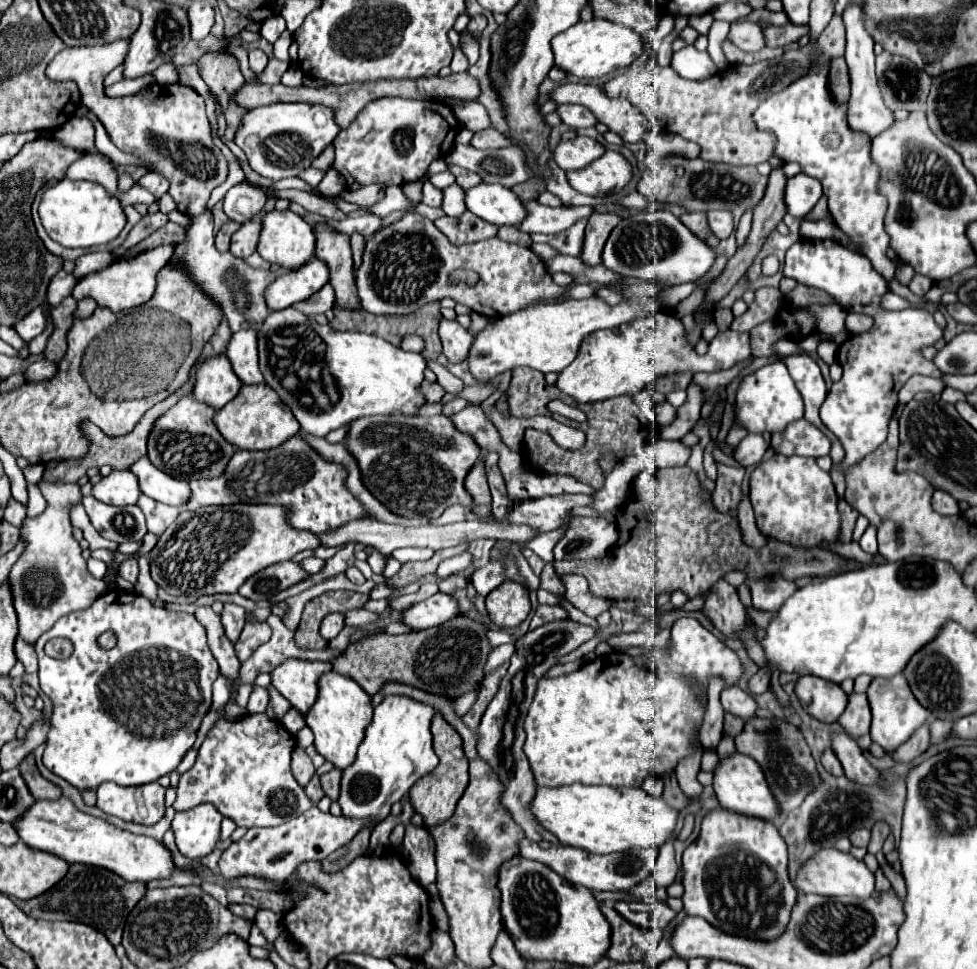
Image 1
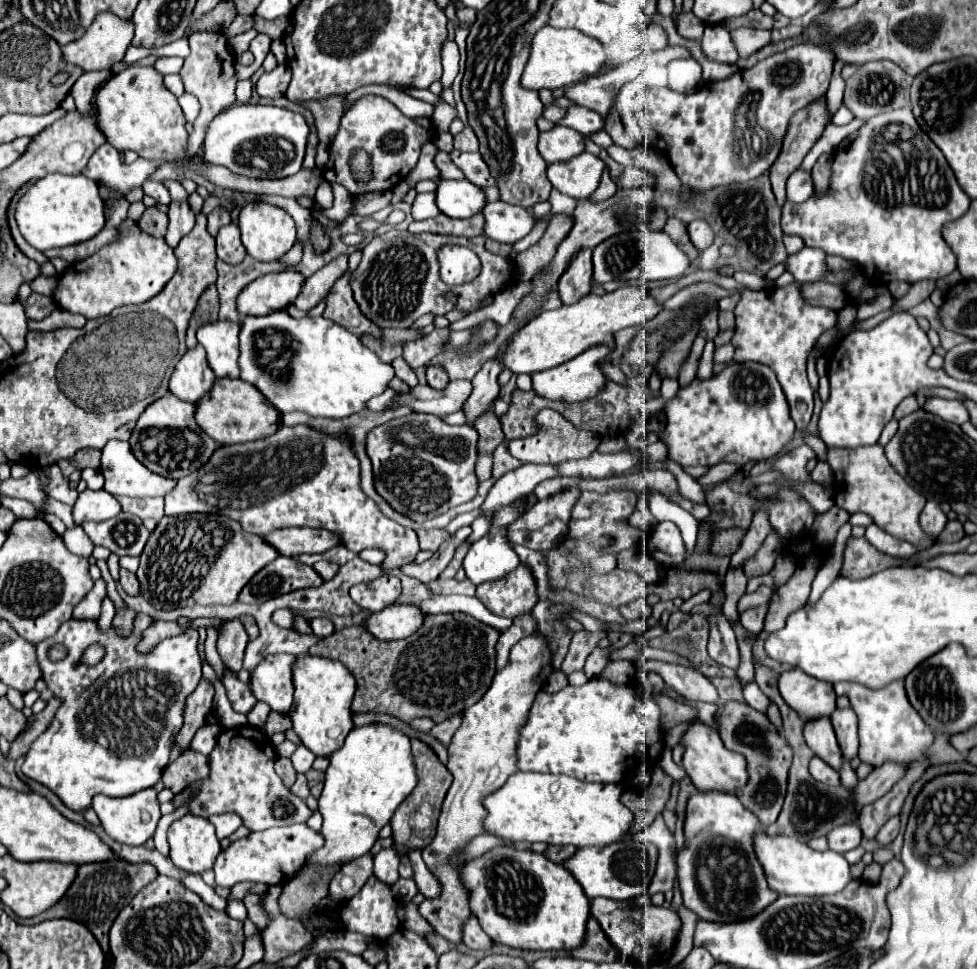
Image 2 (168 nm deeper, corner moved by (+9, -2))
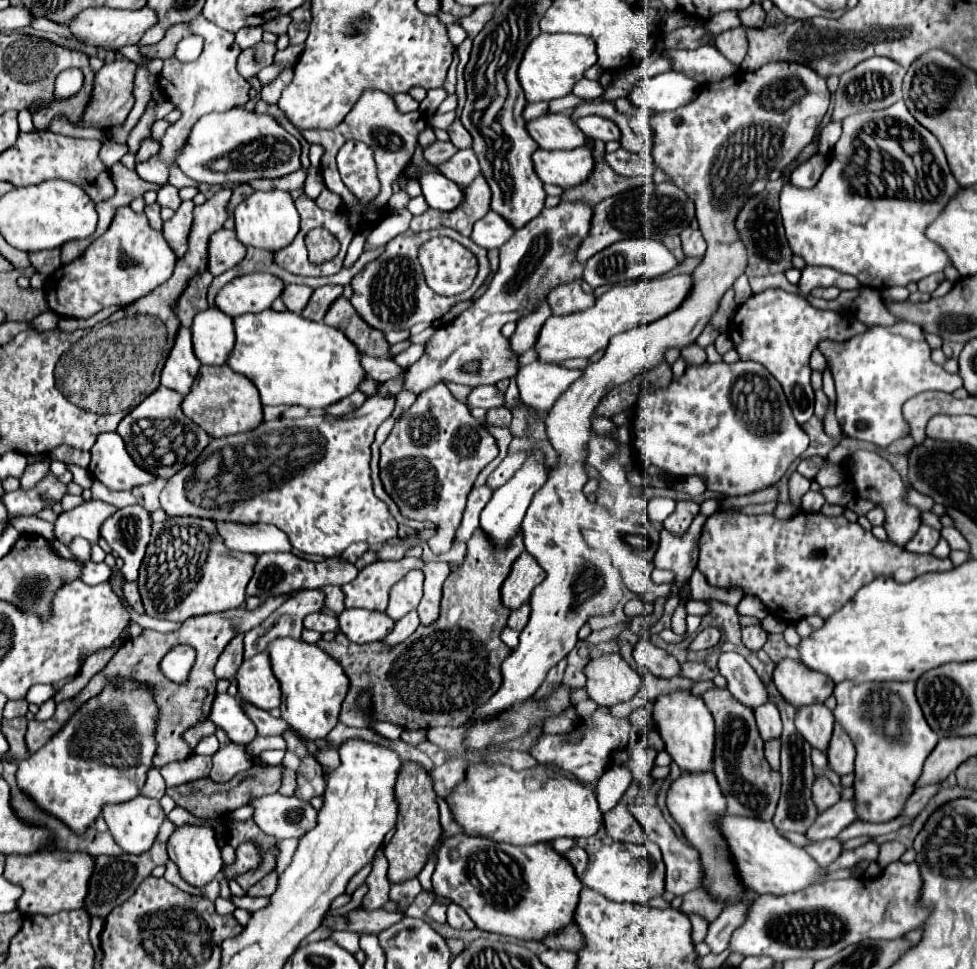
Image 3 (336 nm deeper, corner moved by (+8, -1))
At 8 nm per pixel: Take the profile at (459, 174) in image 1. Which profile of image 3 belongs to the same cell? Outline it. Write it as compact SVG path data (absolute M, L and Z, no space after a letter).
M435 140L433 144L429 144L429 146L425 148L425 160L431 162L431 164L443 164L443 162L447 162L455 152L457 152L457 148L455 148L451 142L439 142L439 140Z

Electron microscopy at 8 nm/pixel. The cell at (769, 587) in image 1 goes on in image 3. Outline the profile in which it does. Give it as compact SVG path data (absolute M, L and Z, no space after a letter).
M747 626L747 628L743 628L741 640L751 652L759 652L767 640L767 632L761 626Z

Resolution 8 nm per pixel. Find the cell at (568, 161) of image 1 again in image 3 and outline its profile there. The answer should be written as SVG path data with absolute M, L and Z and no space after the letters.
M547 112L527 122L527 132L543 150L571 150L585 146L585 134L569 114Z

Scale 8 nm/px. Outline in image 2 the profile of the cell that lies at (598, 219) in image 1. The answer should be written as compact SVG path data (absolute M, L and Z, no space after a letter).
M582 247L580 251L576 251L566 271L558 279L558 293L562 297L562 303L568 305L588 295L590 287L592 287L592 249Z

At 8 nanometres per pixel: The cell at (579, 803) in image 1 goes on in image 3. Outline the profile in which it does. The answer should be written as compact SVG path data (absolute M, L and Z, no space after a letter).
M483 758L478 763L470 763L465 778L453 788L445 802L449 804L453 820L463 828L463 834L483 836L495 842L507 842L513 846L537 844L537 842L553 842L555 838L581 838L593 836L603 820L603 814L597 804L597 794L587 786L565 778L553 768L545 768L541 764L515 772L507 764L485 764Z

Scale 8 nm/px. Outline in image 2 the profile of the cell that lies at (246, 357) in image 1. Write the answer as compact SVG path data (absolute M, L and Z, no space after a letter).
M218 321L208 323L198 329L198 343L206 349L208 365L216 373L216 377L230 377L238 379L238 337L240 337L240 325L230 321Z

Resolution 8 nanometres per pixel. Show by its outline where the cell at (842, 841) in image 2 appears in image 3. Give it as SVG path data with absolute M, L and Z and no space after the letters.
M829 838L829 840L821 840L817 844L809 844L809 846L805 846L805 850L817 864L825 866L825 864L835 862L835 858L841 854L841 842L835 838Z

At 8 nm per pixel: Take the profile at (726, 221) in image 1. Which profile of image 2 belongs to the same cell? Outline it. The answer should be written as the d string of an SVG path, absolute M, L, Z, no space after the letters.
M694 219L690 225L688 225L688 233L692 237L692 243L696 245L696 249L706 249L712 245L714 241L714 231L712 227L704 221L704 219Z

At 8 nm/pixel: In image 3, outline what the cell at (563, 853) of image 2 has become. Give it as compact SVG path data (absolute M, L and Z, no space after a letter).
M575 846L573 850L569 850L569 852L565 854L565 858L567 858L567 860L573 864L573 868L575 868L577 876L581 878L581 876L583 876L583 872L585 872L585 868L587 868L587 862L589 862L589 854L587 854L583 848Z

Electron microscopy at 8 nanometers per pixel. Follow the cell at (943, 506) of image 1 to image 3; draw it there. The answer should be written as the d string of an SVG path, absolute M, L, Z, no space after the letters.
M921 526L919 530L917 530L917 534L913 536L913 540L905 546L909 552L913 552L913 554L931 554L931 550L935 548L935 544L939 542L939 538L941 538L941 534L937 532L937 530L933 530L933 528L929 528L929 526Z

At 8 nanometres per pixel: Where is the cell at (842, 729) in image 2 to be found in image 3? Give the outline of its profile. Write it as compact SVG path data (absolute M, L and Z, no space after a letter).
M835 724L833 738L831 738L829 748L827 748L825 754L827 754L827 766L829 766L829 770L837 772L839 776L845 776L845 774L853 772L855 748L853 748L849 736L843 732L843 728L839 724Z

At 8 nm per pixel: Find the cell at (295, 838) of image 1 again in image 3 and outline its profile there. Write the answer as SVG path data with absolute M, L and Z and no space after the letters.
M241 844L241 848L237 848L235 864L225 866L223 874L231 880L237 878L241 872L249 872L251 868L257 868L257 864L261 864L261 848L257 848L257 844Z

